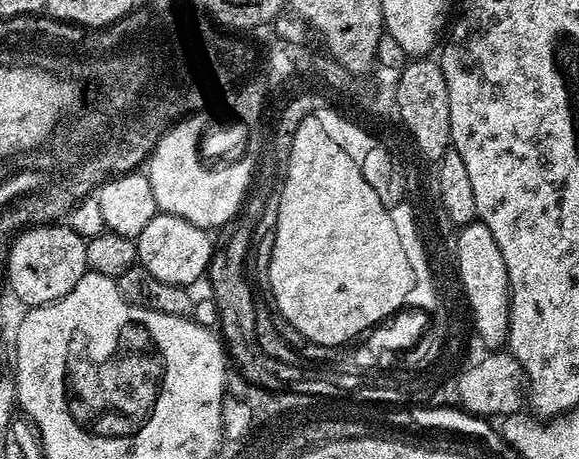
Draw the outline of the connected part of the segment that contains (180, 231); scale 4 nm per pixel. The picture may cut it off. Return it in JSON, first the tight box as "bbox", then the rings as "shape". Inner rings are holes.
{"bbox":[135,213,213,288],"shape":[[[157,213],[153,217],[153,221],[149,221],[149,225],[145,225],[145,229],[141,229],[139,238],[135,240],[137,245],[138,266],[144,267],[149,273],[153,273],[153,277],[157,277],[157,281],[165,281],[169,285],[177,285],[178,287],[190,288],[191,283],[195,283],[199,278],[208,274],[209,268],[213,262],[213,251],[211,255],[211,239],[204,228],[193,225],[189,221],[185,221],[176,215],[164,215]]]}

